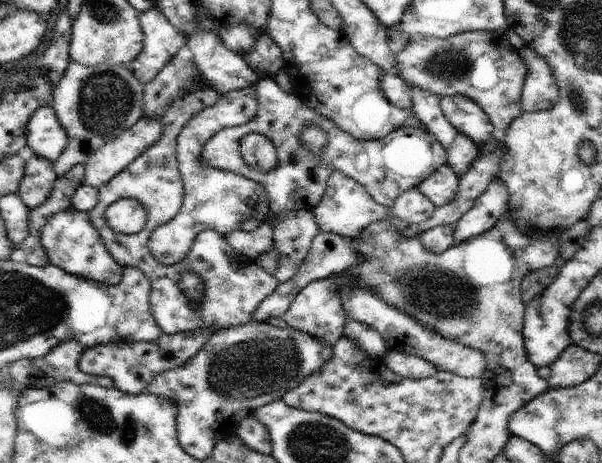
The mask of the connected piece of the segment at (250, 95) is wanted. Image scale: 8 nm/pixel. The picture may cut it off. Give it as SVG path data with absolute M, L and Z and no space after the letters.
M247 87L244 89L235 89L220 94L221 98L211 106L211 108L203 108L199 110L181 130L179 138L177 138L177 162L182 181L184 182L184 200L179 210L179 214L169 222L158 226L153 231L149 239L149 247L151 254L163 266L175 266L179 262L183 262L185 258L190 256L191 246L196 241L199 234L204 230L211 229L219 232L221 236L227 238L233 231L253 232L257 230L267 216L270 214L268 194L263 186L259 186L257 182L251 182L246 176L235 174L235 172L226 171L225 169L209 169L201 164L200 151L209 139L217 134L221 129L227 127L237 127L247 124L253 120L258 112L257 90L255 87Z

